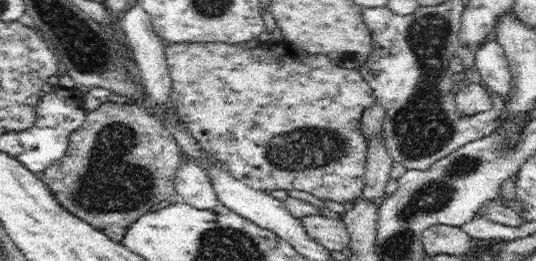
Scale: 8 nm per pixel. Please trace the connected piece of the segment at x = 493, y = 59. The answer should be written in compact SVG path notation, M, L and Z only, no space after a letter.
M484 41L475 52L474 77L482 79L505 102L511 88L512 74L503 47L497 42Z

